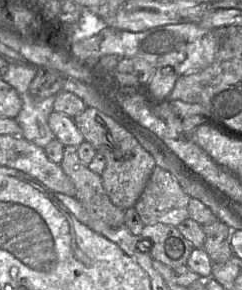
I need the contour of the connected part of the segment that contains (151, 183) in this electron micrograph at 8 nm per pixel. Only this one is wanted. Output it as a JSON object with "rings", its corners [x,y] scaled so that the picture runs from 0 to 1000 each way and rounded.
{"rings":[[[645,569],[554,717],[595,776],[669,769],[731,783],[752,762],[781,752],[785,686],[789,679],[764,666],[711,600]]]}

